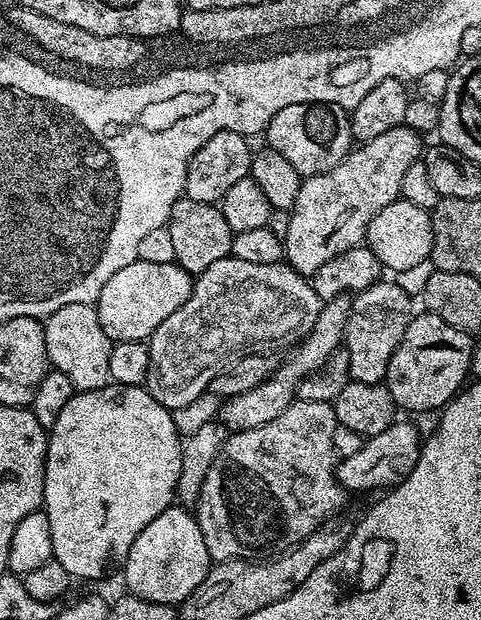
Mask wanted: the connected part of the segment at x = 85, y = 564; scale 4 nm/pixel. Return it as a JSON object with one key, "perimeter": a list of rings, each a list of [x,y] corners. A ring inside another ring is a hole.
{"perimeter":[[[111,384],[99,390],[76,392],[64,404],[60,416],[56,416],[56,424],[49,427],[46,440],[42,504],[48,516],[48,528],[52,528],[53,561],[59,562],[74,580],[98,578],[117,562],[125,563],[136,536],[175,501],[181,455],[182,438],[173,413],[164,409],[146,391],[145,385]]]}

